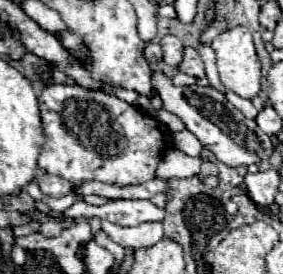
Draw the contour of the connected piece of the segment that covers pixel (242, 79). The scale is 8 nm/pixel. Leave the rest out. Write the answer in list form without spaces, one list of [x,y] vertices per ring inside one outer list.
[[[236,26],[218,34],[212,42],[218,60],[220,82],[240,98],[252,100],[260,92],[260,60],[254,50],[252,34]]]

